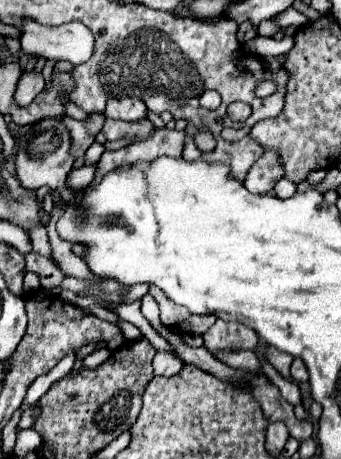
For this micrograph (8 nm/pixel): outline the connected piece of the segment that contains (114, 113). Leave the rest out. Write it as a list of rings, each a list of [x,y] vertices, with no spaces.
[[[114,98],[106,104],[104,110],[106,118],[116,118],[116,120],[126,120],[126,122],[140,122],[148,118],[148,108],[140,98]]]

